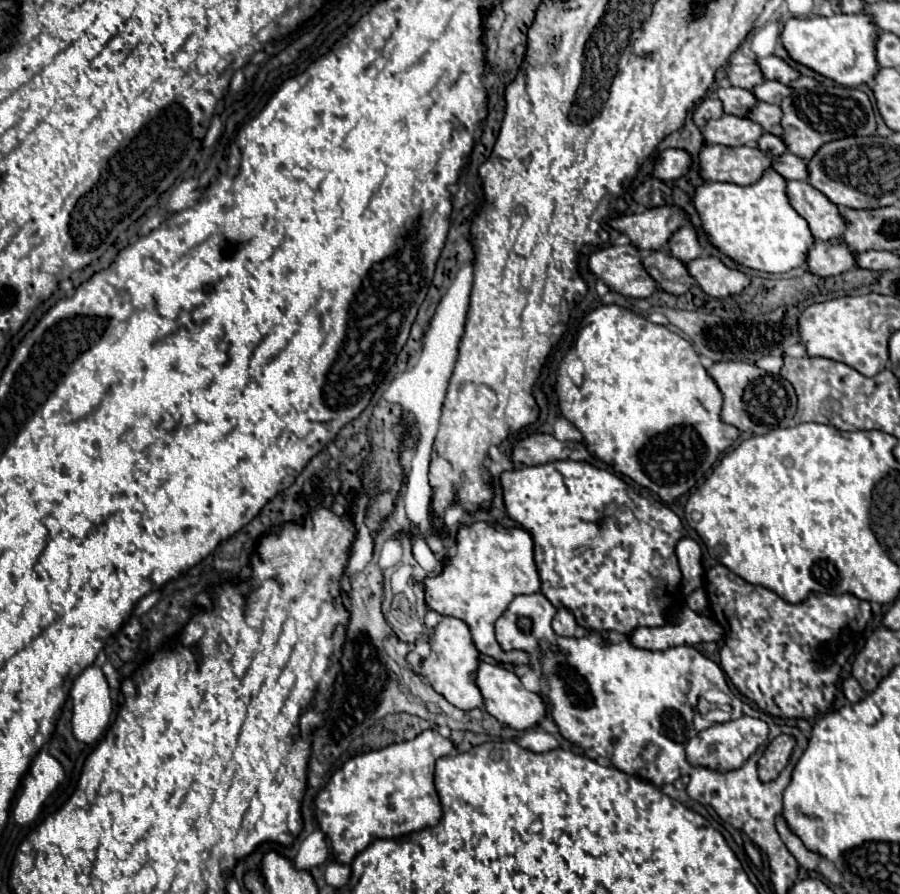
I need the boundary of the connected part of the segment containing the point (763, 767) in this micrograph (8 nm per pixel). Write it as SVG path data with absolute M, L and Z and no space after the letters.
M778 736L774 738L772 746L764 750L764 764L758 762L758 778L762 782L778 778L778 774L784 770L784 766L790 760L792 746L796 746L796 740L792 736Z

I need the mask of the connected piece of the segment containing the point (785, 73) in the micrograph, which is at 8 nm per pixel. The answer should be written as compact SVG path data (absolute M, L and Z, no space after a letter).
M778 56L760 58L758 64L760 64L766 80L778 80L782 84L790 84L790 82L794 82L794 80L798 80L802 76L796 68L792 68L786 60L782 60Z

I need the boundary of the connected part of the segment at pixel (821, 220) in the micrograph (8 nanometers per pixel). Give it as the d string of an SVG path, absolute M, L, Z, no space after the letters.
M788 182L788 196L794 210L810 224L814 238L830 240L842 236L846 230L846 220L842 218L838 206L808 182Z

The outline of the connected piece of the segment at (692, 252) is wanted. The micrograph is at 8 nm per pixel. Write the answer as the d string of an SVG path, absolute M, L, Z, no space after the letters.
M692 226L680 228L668 242L666 250L674 254L676 258L682 258L682 262L690 262L702 254L702 246L698 242L698 232Z

